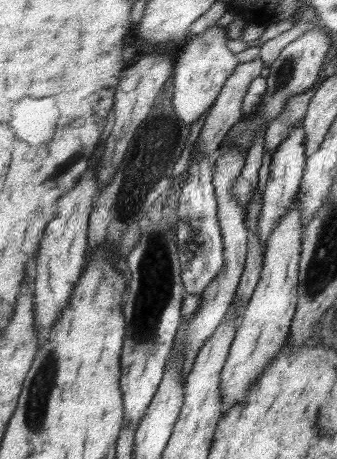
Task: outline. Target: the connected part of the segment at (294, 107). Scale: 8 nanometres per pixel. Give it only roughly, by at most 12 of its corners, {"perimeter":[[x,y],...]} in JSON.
{"perimeter":[[312,87],[288,97],[264,131],[264,153],[276,153],[303,123]]}

